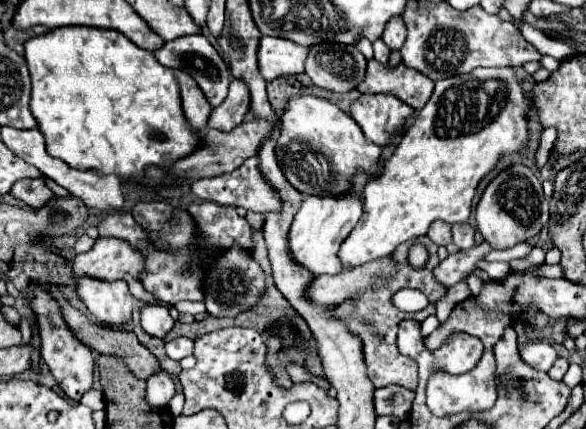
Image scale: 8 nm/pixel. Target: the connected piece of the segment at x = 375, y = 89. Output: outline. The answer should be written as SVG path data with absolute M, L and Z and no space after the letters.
M371 59L367 65L365 81L357 89L369 95L393 95L419 111L425 107L433 93L433 81L419 71L405 67L403 63L395 69L387 69L385 65L379 65L375 59Z

